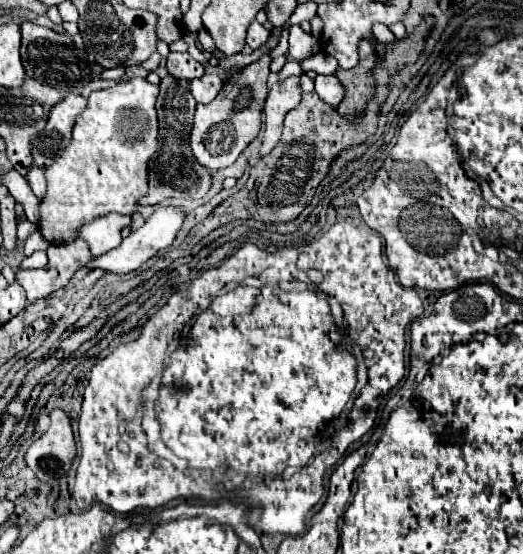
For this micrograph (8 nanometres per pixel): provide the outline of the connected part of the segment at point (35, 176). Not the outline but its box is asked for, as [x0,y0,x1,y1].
[26,165,46,198]

